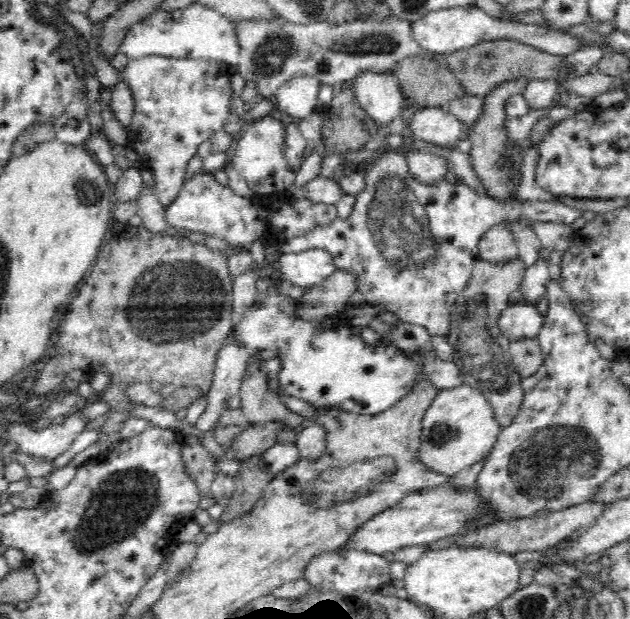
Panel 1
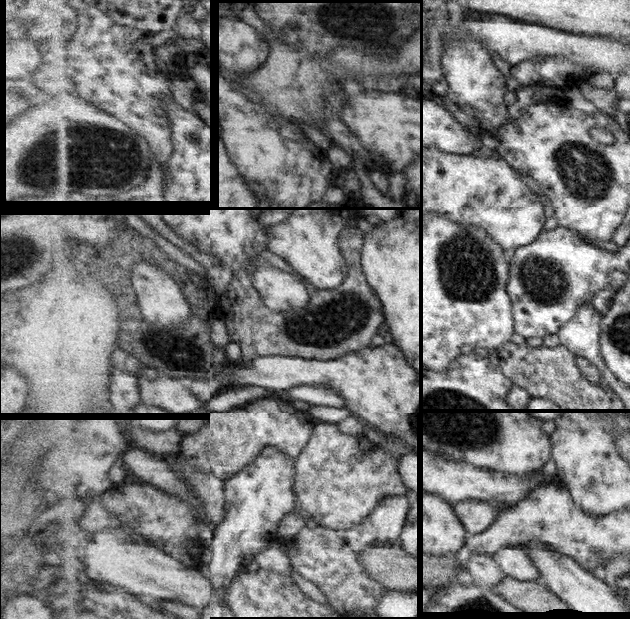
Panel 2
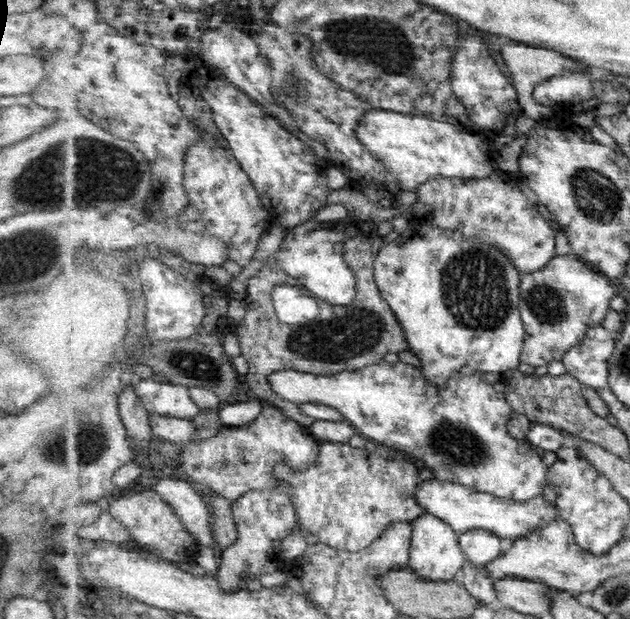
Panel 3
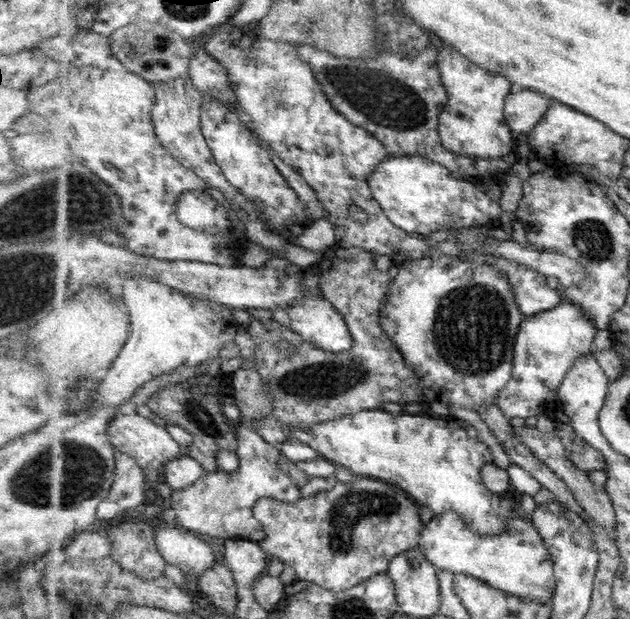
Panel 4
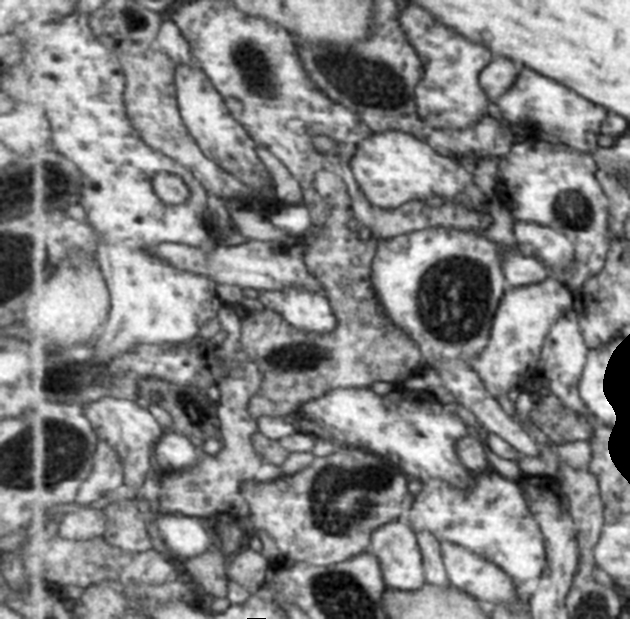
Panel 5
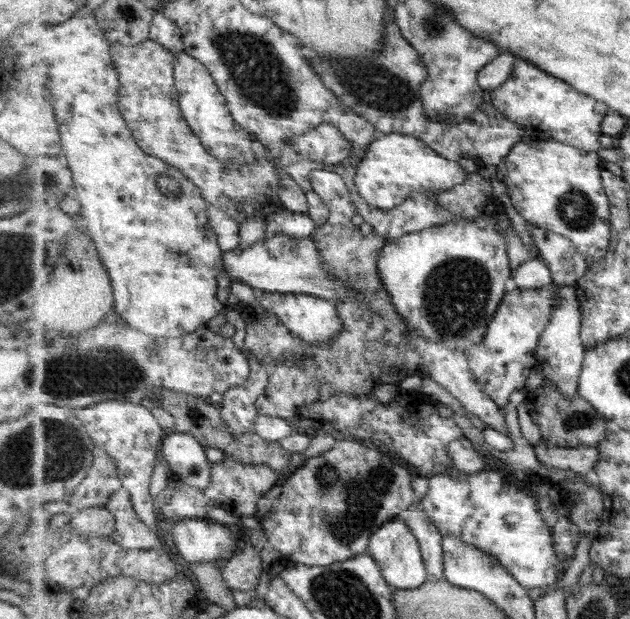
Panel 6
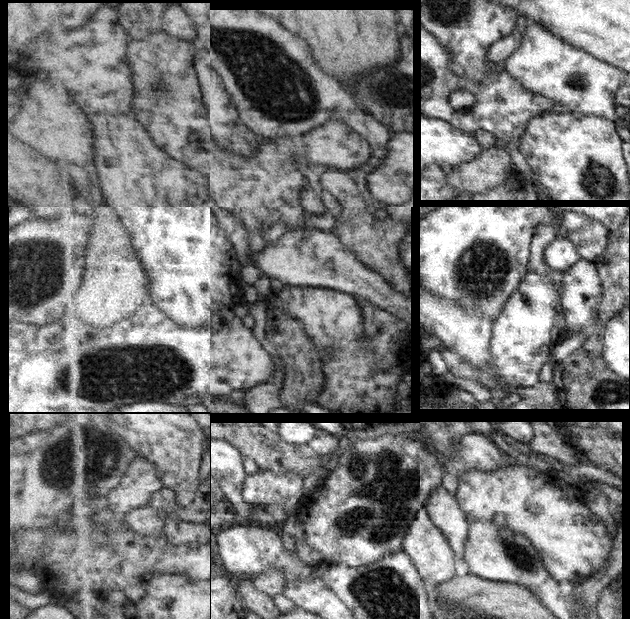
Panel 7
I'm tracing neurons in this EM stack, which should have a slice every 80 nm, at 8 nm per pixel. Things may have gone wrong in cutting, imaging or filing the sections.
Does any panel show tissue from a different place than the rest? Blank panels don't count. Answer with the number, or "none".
1

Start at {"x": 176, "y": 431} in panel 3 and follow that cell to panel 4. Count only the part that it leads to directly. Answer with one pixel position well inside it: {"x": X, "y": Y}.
{"x": 183, "y": 472}

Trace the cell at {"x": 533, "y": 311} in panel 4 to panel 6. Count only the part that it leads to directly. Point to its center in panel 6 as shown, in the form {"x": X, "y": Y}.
{"x": 534, "y": 275}

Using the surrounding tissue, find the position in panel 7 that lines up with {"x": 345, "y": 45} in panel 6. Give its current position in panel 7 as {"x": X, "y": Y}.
{"x": 350, "y": 43}

